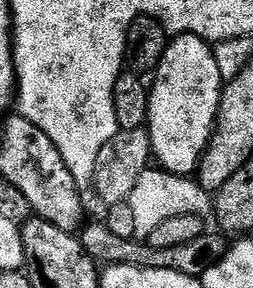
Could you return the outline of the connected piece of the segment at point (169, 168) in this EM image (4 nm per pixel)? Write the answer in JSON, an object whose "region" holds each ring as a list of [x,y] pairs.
{"region":[[[181,33],[173,36],[168,50],[162,55],[160,64],[154,70],[148,91],[148,120],[146,128],[152,144],[152,155],[160,169],[174,176],[188,177],[200,167],[208,145],[212,141],[216,127],[216,118],[220,116],[220,95],[222,82],[216,63],[213,46],[193,33]]]}

